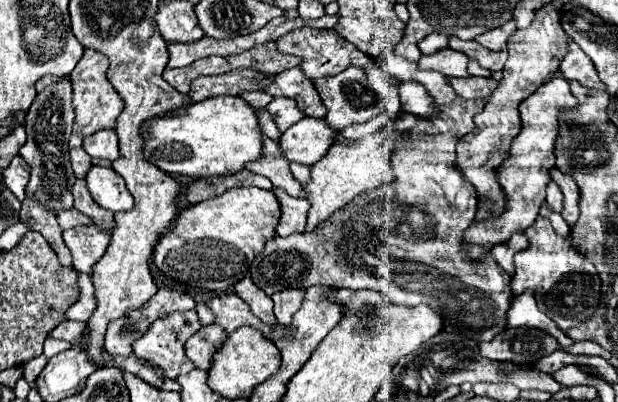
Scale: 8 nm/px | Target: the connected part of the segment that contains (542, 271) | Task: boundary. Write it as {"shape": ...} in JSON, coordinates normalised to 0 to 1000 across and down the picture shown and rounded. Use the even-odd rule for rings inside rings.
{"shape":[[[871,537],[861,567],[854,567],[848,582],[858,597],[858,617],[832,637],[835,677],[825,697],[828,726],[845,731],[851,721],[861,721],[871,766],[880,781],[887,781],[909,826],[919,826],[922,816],[932,816],[942,801],[955,796],[971,761],[971,731],[974,731],[974,701],[964,667],[926,617],[919,592],[913,597],[893,572],[887,542]],[[903,711],[906,711],[906,736],[903,736]]]}

